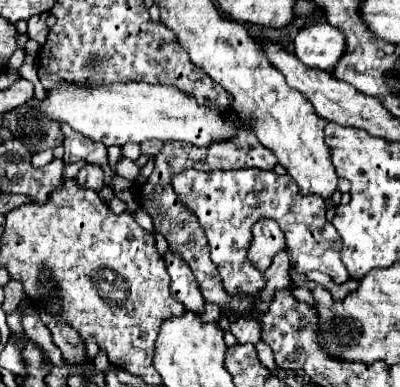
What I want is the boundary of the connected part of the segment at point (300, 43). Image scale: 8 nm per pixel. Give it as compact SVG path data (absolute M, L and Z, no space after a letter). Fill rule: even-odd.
M323 20L301 28L295 38L295 56L311 68L331 72L341 52L345 52L345 38Z

